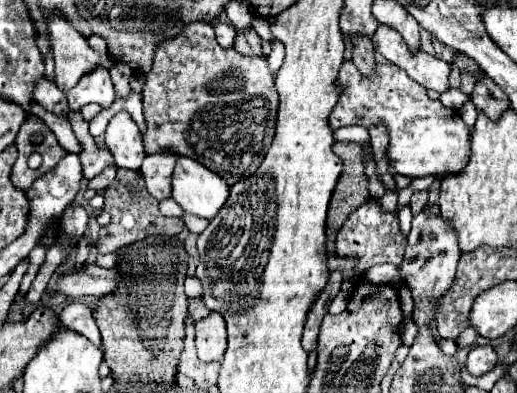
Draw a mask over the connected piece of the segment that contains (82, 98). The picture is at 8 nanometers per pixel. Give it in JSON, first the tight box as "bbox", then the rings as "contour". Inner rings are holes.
{"bbox":[67,67,115,111],"contour":[[[95,67],[93,71],[85,73],[81,81],[67,93],[69,105],[73,111],[87,103],[97,103],[101,107],[109,107],[115,99],[115,89],[111,83],[111,75],[107,67]]]}

